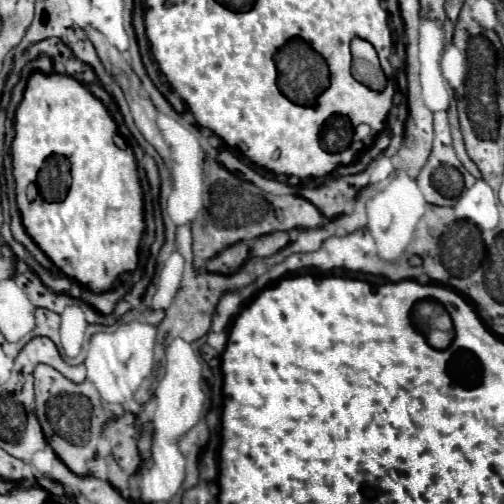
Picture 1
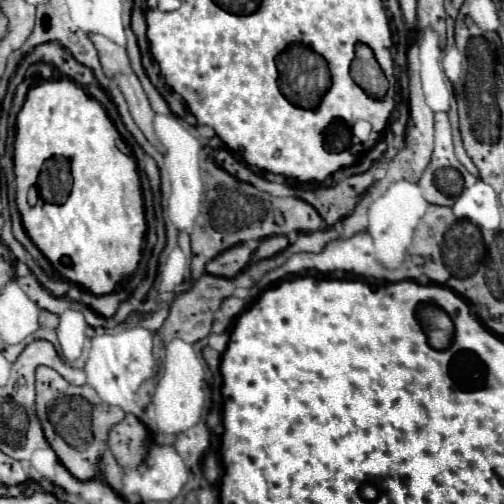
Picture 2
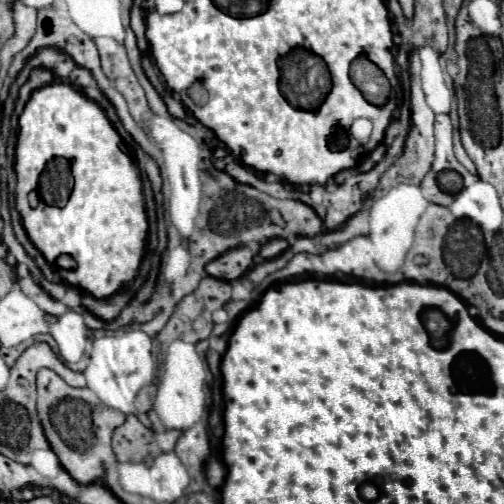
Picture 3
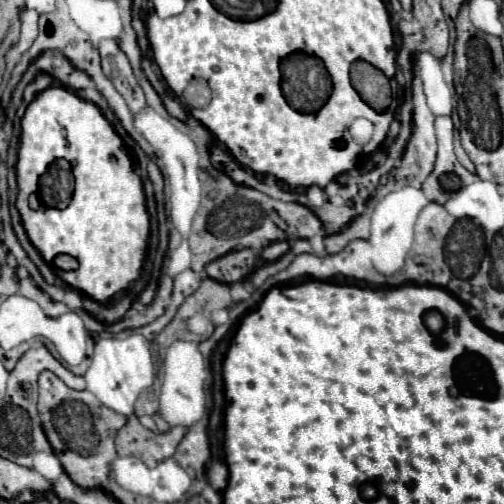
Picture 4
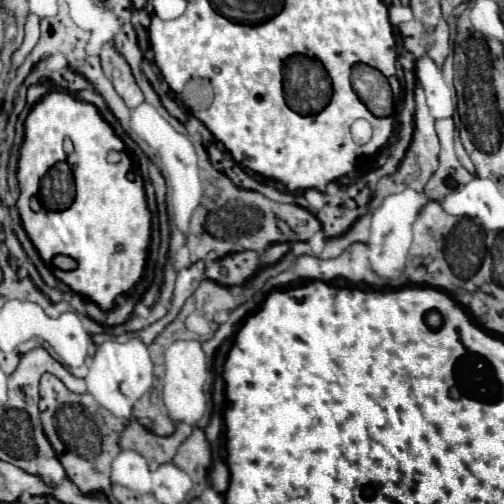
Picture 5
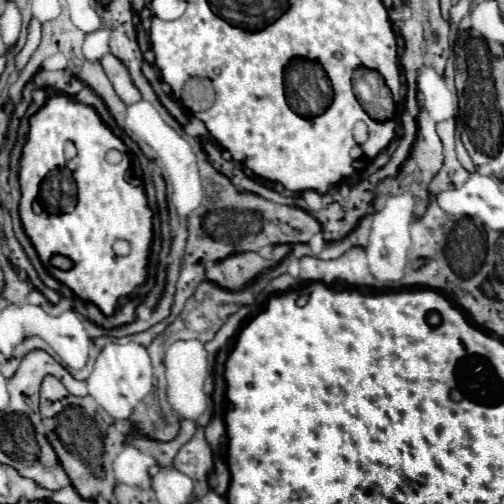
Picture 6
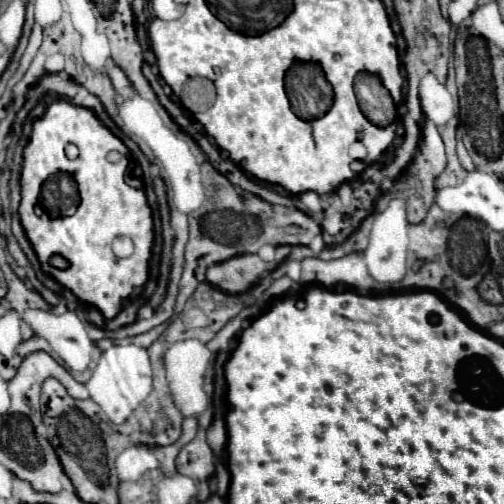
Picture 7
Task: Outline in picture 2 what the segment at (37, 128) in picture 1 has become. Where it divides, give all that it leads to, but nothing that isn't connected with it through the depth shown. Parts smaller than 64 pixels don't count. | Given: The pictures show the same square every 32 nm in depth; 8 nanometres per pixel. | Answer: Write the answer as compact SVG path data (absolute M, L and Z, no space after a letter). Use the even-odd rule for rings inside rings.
M38 78L22 104L22 110L16 118L16 140L14 140L14 174L16 174L16 204L22 214L22 224L28 230L32 242L42 250L42 254L54 264L54 268L74 284L90 290L96 296L108 294L114 286L138 268L140 246L147 230L144 220L144 202L142 188L136 170L136 162L130 154L124 154L116 146L118 130L104 106L92 98L80 84L70 78ZM50 156L68 156L72 162L72 192L64 204L50 204L41 198L35 206L26 202L26 192L36 184L38 172L44 164L44 158ZM62 258L70 258L70 266L62 264Z

